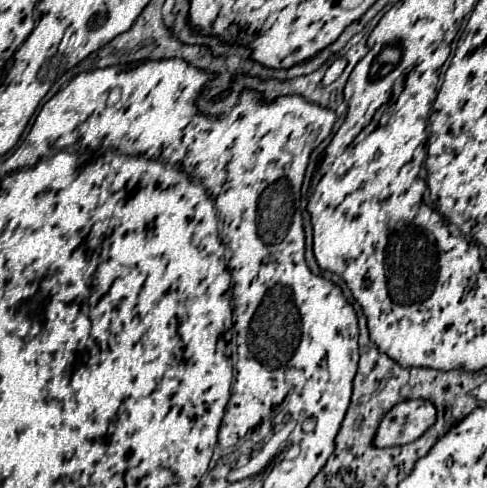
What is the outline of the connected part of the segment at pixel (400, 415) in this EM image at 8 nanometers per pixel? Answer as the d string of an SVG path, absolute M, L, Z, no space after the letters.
M405 400L395 404L379 422L373 438L375 448L403 446L421 436L435 420L433 404L427 400Z

